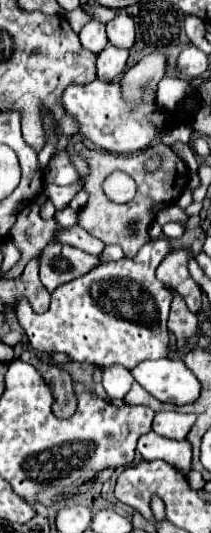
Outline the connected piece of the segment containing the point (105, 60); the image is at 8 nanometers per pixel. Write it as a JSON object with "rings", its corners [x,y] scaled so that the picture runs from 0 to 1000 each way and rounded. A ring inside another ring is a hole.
{"rings":[[[507,83],[498,94],[479,94],[460,105],[460,146],[479,154],[545,150],[583,135],[602,105],[611,105],[602,94],[573,94],[573,90]]]}

